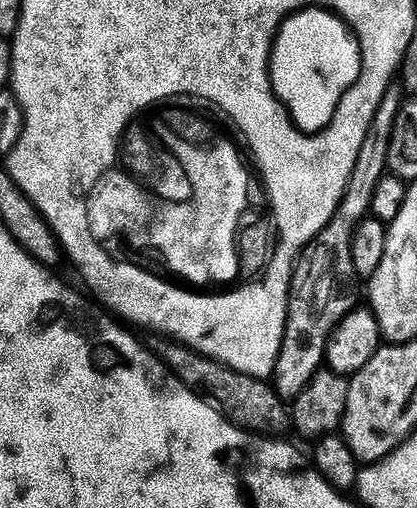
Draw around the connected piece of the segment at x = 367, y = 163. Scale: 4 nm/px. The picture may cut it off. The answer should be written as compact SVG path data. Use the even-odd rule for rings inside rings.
M379 110L374 116L372 126L364 138L364 146L360 146L360 154L356 158L356 166L352 170L352 178L346 187L344 198L340 202L337 214L328 222L328 226L307 246L305 253L298 258L294 270L294 281L290 284L290 309L286 312L286 329L280 346L278 361L274 367L272 387L283 401L293 402L308 386L308 382L323 367L326 359L326 343L334 333L334 328L349 314L353 308L359 307L358 272L354 269L354 231L365 216L371 215L372 198L376 194L376 186L382 176L387 175L386 159L388 146L392 142L392 126L396 122L396 111Z

